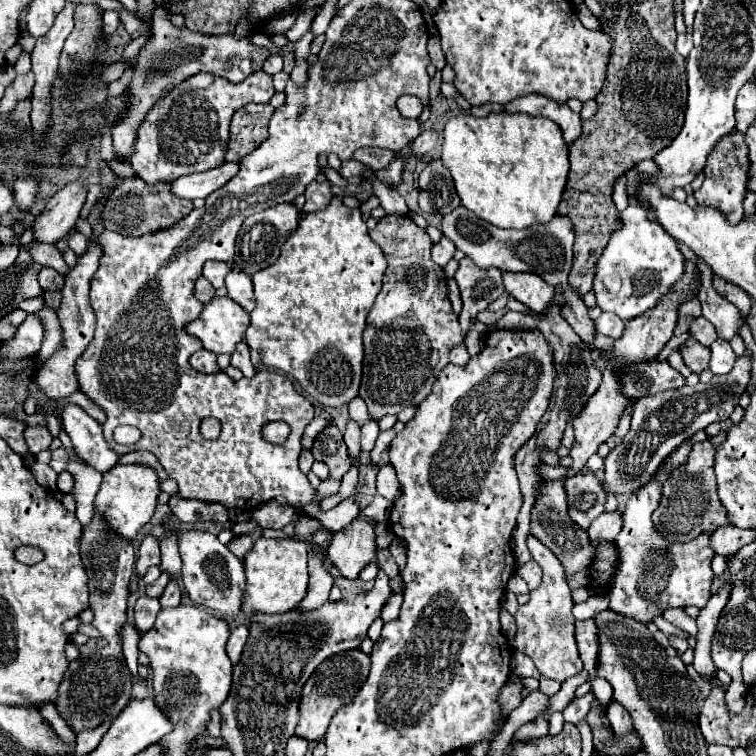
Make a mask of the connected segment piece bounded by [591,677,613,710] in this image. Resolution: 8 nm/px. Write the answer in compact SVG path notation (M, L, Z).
M597 677L597 679L591 681L591 691L593 691L593 695L603 704L603 710L606 710L609 699L613 697L613 689L609 687L609 683L605 679L599 679Z

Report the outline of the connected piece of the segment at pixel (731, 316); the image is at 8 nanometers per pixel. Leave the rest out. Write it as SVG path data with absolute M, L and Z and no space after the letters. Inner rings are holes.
M697 257L697 265L699 265L699 273L701 273L701 291L697 297L703 305L703 317L713 323L713 327L717 329L721 339L731 341L737 335L737 329L741 325L739 309L715 291L713 283L711 283L713 271L701 257Z

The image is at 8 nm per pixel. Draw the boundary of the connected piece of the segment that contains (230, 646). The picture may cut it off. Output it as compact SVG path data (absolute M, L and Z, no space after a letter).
M239 625L239 627L235 627L235 629L231 631L231 635L229 635L229 639L227 639L227 645L225 645L225 651L227 651L227 655L229 655L229 659L231 659L233 663L239 661L241 651L243 651L243 647L245 647L245 643L247 643L247 637L249 637L247 625Z

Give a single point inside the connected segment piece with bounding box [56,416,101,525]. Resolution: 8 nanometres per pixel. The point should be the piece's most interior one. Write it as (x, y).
(87, 480)

